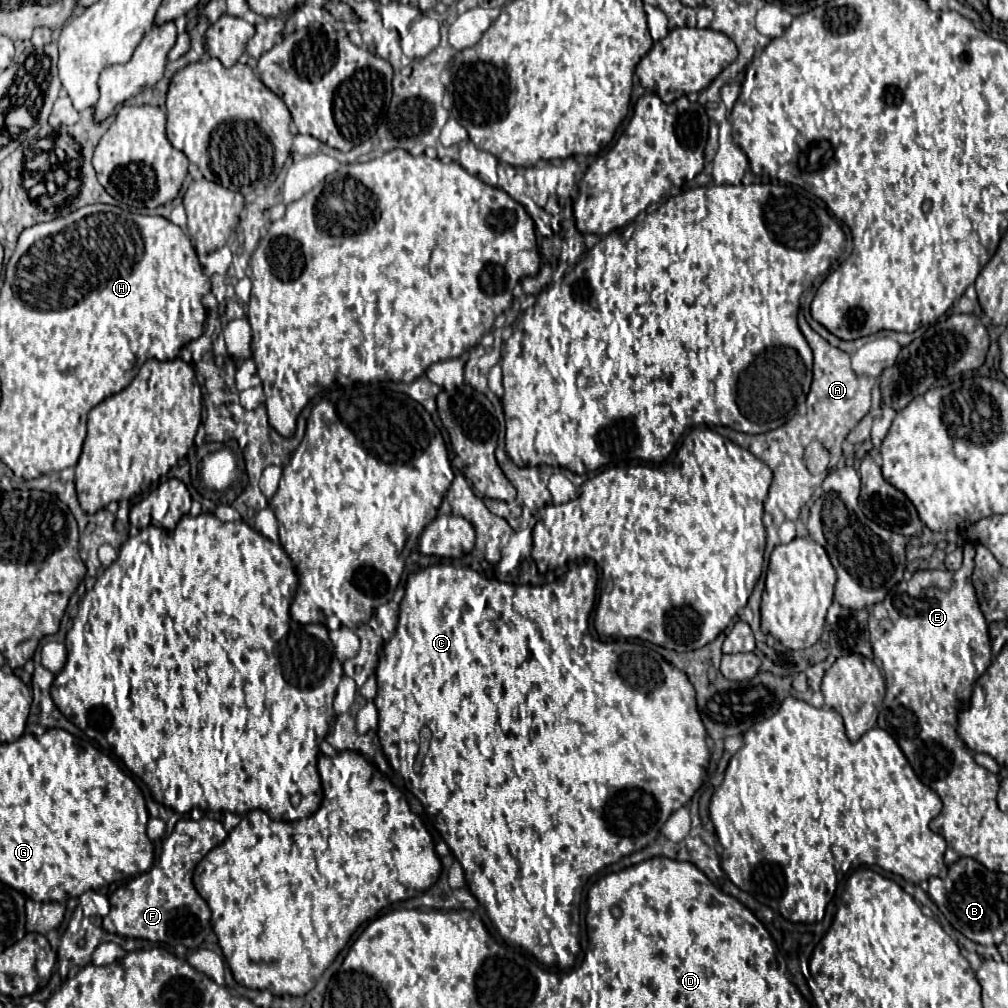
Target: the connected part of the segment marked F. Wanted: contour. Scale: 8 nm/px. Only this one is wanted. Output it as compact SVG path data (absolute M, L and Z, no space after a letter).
M203 818L199 822L179 820L173 834L163 840L159 868L153 868L147 874L135 876L131 882L127 882L127 886L121 886L109 898L111 912L103 920L103 928L111 934L119 934L119 936L127 936L127 938L143 938L143 940L151 940L151 942L163 942L163 944L169 944L173 948L175 946L183 946L187 950L199 948L203 944L205 936L211 932L211 922L209 922L211 910L209 910L207 902L197 894L191 878L193 878L195 866L207 856L209 850L219 846L225 838L227 838L227 832L225 832L223 824L217 820L209 820L209 818Z

